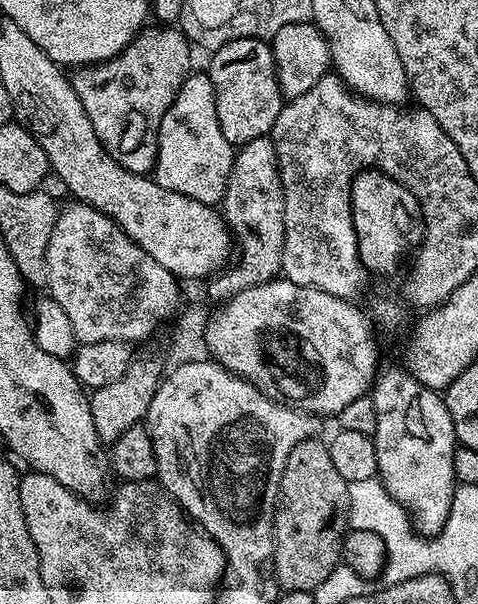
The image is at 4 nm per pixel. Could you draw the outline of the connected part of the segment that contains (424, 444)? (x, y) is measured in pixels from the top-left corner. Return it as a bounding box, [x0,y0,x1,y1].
[372,391,456,538]

